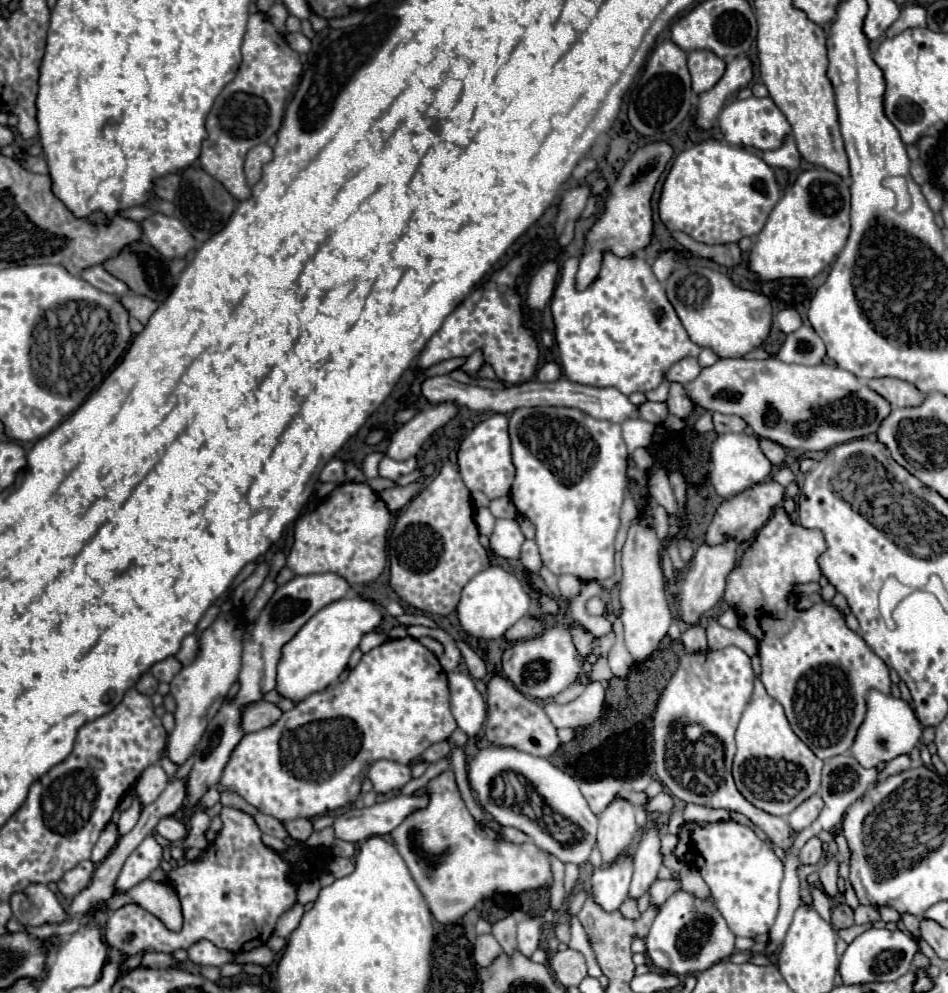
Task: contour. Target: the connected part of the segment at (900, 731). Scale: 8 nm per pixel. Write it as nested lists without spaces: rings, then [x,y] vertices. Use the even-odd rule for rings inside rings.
[[[870,690],[868,698],[866,698],[866,706],[868,706],[866,718],[864,718],[862,726],[858,728],[856,740],[850,748],[850,756],[854,760],[858,760],[858,764],[862,768],[876,768],[878,764],[890,762],[896,756],[910,754],[918,746],[924,726],[922,726],[920,718],[916,716],[914,708],[906,700],[894,698],[890,694],[882,694],[878,690]]]

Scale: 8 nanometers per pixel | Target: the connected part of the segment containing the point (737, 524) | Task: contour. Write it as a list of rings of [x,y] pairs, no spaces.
[[[760,482],[760,484],[754,484],[748,490],[732,496],[726,504],[722,504],[716,510],[712,522],[710,522],[708,530],[706,530],[706,544],[718,544],[718,542],[722,542],[724,534],[734,534],[738,542],[754,538],[754,534],[758,532],[758,528],[762,528],[766,524],[766,520],[770,518],[772,510],[778,504],[782,504],[782,500],[784,500],[784,488],[780,484],[776,484],[776,482]]]

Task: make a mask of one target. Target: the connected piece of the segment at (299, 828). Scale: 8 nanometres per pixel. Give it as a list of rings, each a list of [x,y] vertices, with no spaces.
[[[298,818],[298,820],[292,820],[292,822],[286,822],[286,828],[288,828],[290,836],[298,842],[306,842],[310,838],[310,834],[314,832],[312,820],[308,820],[308,818]]]

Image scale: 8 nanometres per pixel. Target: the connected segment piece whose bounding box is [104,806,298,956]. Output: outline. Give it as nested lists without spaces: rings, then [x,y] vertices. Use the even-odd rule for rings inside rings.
[[[224,806],[220,818],[224,826],[218,838],[198,860],[186,862],[182,868],[176,866],[170,872],[156,868],[150,874],[150,880],[170,884],[176,890],[184,914],[182,930],[172,932],[142,906],[124,904],[112,912],[112,920],[108,916],[104,926],[104,940],[114,952],[124,956],[136,956],[140,952],[170,954],[180,948],[188,950],[200,940],[210,940],[218,948],[240,954],[264,946],[262,940],[268,942],[278,918],[298,902],[298,888],[290,880],[290,864],[262,842],[262,830],[254,816]]]

